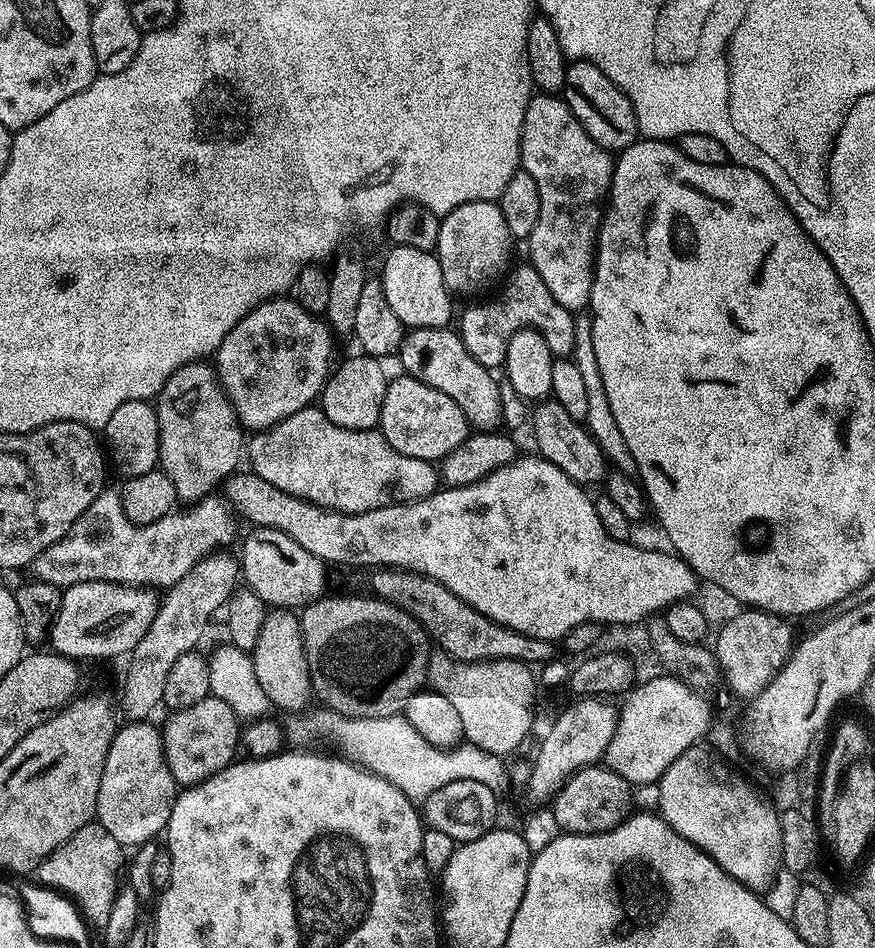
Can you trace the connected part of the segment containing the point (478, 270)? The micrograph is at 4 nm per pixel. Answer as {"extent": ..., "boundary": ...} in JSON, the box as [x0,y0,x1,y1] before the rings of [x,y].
{"extent":[435,200,516,295],"boundary":[[[475,200],[456,207],[441,219],[435,252],[439,258],[439,265],[442,266],[443,281],[446,282],[449,291],[455,295],[474,294],[490,287],[496,281],[499,283],[509,273],[514,262],[514,246],[516,239],[510,234],[499,203]]]}

